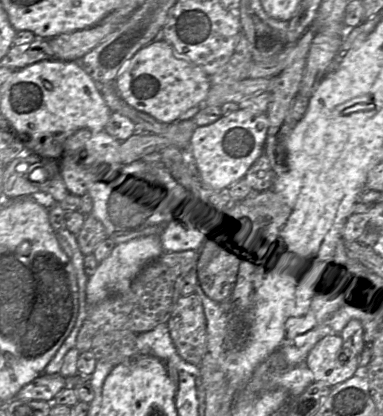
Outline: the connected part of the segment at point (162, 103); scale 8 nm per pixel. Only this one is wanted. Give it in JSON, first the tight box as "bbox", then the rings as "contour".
{"bbox":[115,38,211,123],"contour":[[[158,38],[139,50],[115,80],[120,96],[134,108],[164,123],[174,123],[202,106],[211,87],[202,68],[177,54],[165,40]]]}

